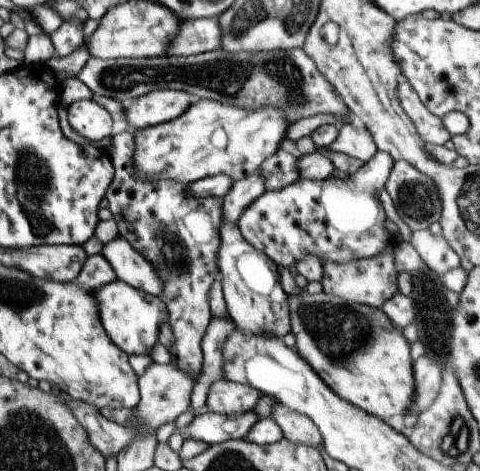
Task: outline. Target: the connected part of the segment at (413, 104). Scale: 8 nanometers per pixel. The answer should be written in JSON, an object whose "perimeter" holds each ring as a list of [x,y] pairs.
{"perimeter":[[[403,74],[397,79],[397,92],[401,108],[413,120],[417,134],[423,142],[444,145],[445,142],[452,140],[453,136],[445,129],[441,119],[421,102],[421,98]]]}

